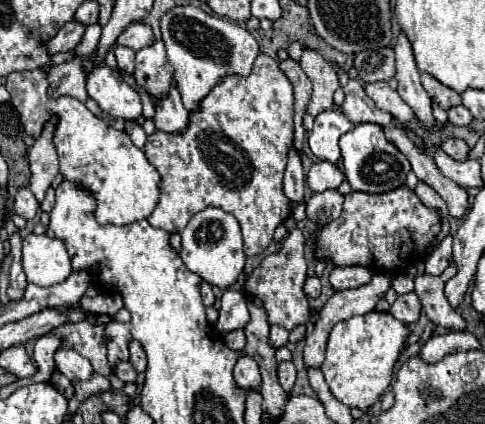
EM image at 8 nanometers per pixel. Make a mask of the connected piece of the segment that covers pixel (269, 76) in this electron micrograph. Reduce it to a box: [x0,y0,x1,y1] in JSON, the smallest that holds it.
[146,53,294,255]

